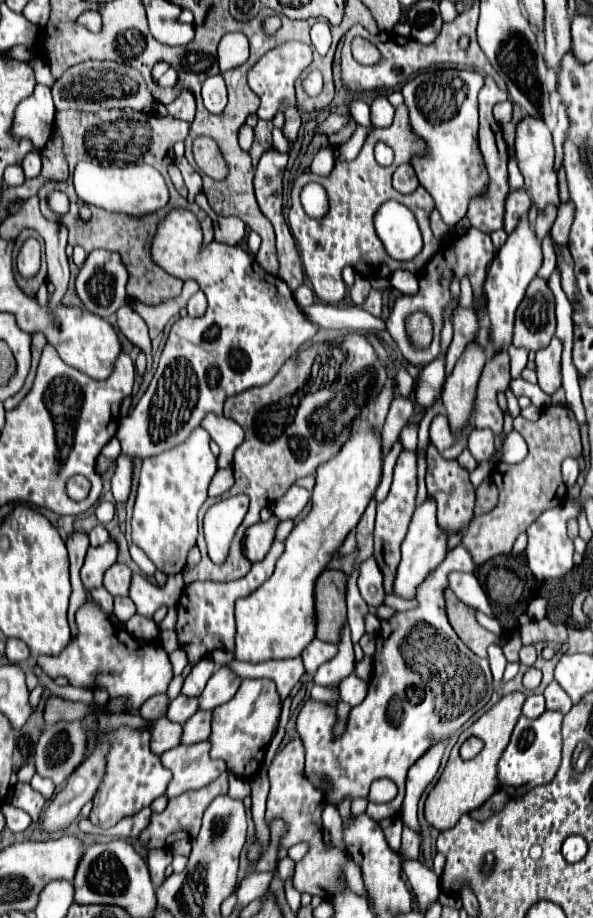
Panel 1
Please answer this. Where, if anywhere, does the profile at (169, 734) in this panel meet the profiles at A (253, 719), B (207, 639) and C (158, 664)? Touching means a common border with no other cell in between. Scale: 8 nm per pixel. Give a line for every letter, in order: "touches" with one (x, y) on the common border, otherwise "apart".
A: apart
B: apart
C: apart

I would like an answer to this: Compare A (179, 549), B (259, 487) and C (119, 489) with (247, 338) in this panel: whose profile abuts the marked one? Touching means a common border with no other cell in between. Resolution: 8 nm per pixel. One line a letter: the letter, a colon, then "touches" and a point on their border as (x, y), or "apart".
A: touches (174, 446)
B: touches (264, 384)
C: touches (127, 457)

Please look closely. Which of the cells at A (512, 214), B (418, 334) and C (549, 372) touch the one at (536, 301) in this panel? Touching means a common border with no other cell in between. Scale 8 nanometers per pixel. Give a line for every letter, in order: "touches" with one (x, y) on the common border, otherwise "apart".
A: apart
B: apart
C: touches (546, 344)

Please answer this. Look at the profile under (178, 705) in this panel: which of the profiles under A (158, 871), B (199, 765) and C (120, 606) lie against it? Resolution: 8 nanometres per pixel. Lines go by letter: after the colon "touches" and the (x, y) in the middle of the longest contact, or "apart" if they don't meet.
A: apart
B: apart
C: apart

